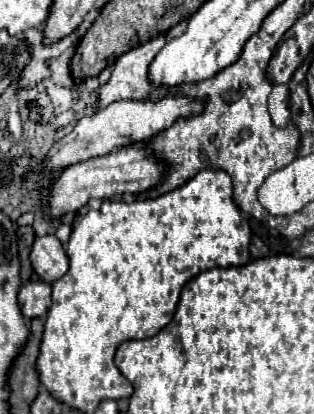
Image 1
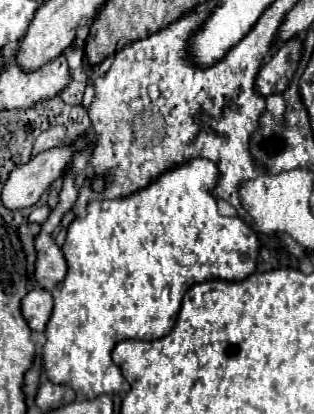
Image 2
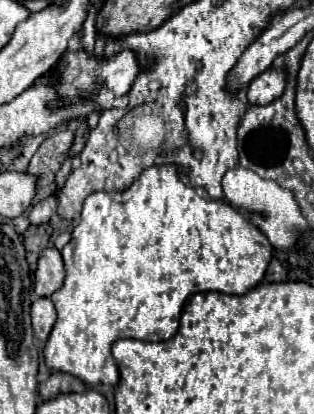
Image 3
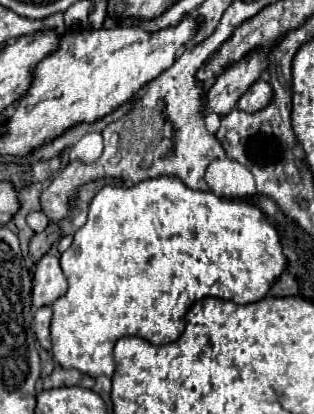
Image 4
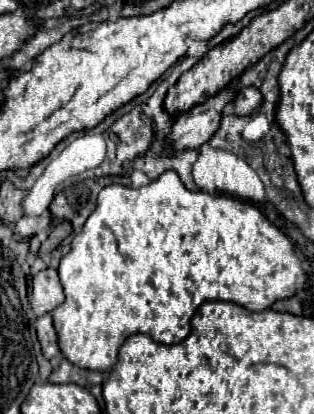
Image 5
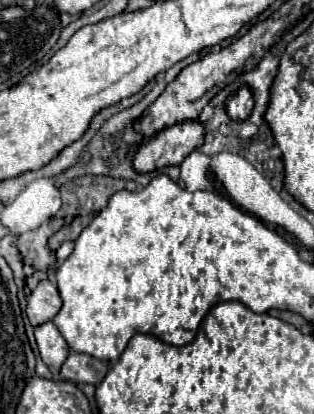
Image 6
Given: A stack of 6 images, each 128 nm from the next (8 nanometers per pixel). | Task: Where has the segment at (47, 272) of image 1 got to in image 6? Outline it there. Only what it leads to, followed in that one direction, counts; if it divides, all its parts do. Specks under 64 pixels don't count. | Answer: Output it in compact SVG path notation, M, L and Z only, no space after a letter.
M42 280L28 298L28 320L32 326L40 326L56 316L56 312L62 308L62 298L58 294L58 288L50 280Z

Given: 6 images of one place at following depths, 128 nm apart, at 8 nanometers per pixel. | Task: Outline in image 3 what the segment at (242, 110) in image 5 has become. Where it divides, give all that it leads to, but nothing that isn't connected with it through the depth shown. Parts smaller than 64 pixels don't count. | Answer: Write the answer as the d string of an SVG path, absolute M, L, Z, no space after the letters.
M268 68L258 78L248 84L248 102L250 104L270 104L284 92L286 86L286 72L284 68Z

